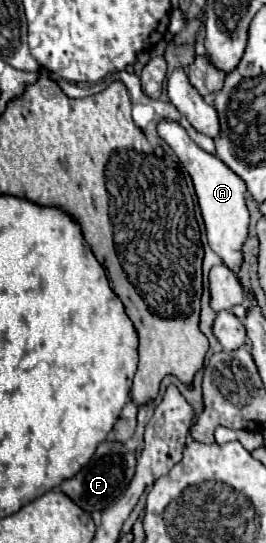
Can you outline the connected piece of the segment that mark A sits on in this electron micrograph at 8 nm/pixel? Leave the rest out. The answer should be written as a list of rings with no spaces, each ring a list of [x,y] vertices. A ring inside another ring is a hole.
[[[159,122],[157,132],[173,148],[180,164],[193,180],[199,208],[201,208],[205,228],[207,228],[207,242],[211,250],[217,256],[221,256],[227,268],[231,268],[233,272],[239,272],[243,266],[243,244],[247,242],[247,230],[249,230],[249,210],[245,204],[245,192],[247,192],[245,182],[231,168],[227,168],[217,156],[201,150],[187,136],[185,128],[181,128],[177,122]]]

